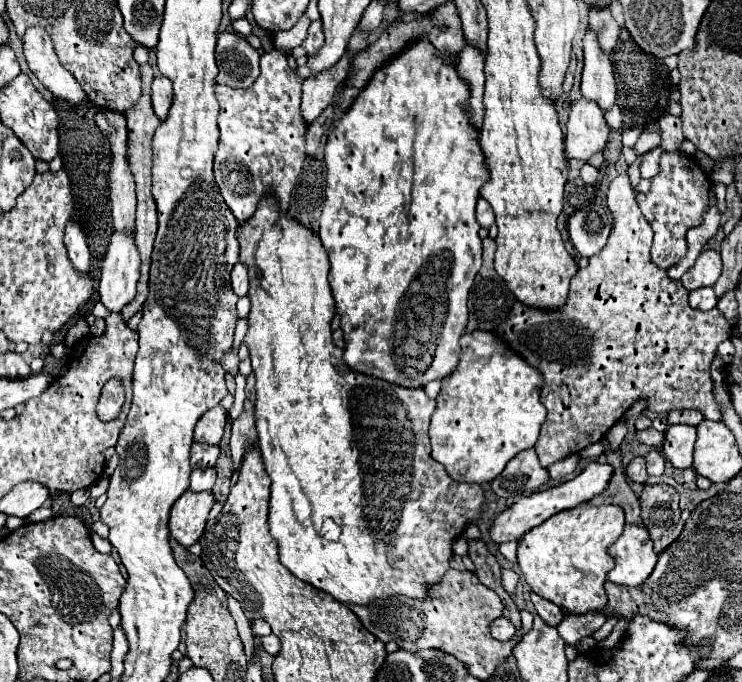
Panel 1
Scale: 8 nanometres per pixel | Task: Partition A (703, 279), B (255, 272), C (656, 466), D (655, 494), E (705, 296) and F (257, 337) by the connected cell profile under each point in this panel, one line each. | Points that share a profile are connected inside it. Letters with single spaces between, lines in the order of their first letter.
A
B F
C
D
E

